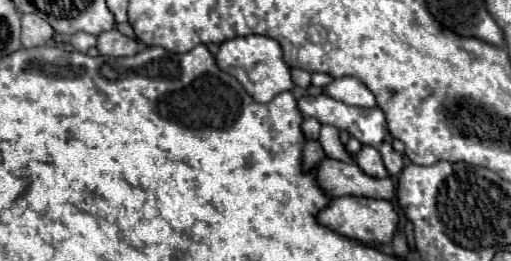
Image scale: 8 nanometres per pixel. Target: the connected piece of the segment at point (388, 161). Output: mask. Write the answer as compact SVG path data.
M384 141L384 143L378 147L378 151L380 151L382 159L384 159L384 165L386 165L388 173L390 173L390 175L398 175L398 173L402 171L402 167L404 167L404 159L402 159L402 155L396 153L396 151L392 149L390 141Z

